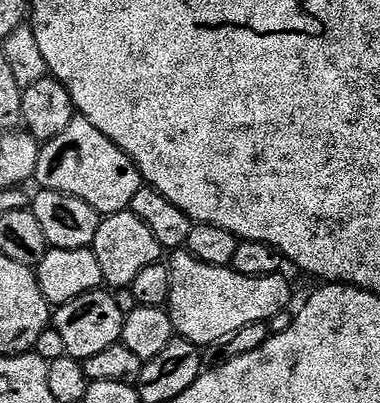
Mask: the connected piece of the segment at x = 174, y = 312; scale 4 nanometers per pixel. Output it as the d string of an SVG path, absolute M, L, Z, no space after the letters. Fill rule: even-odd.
M186 249L170 256L171 296L169 310L176 336L188 339L200 349L210 343L222 344L237 329L245 325L267 323L277 313L288 310L291 303L291 287L282 274L265 277L241 277L230 267L205 265L197 261Z

